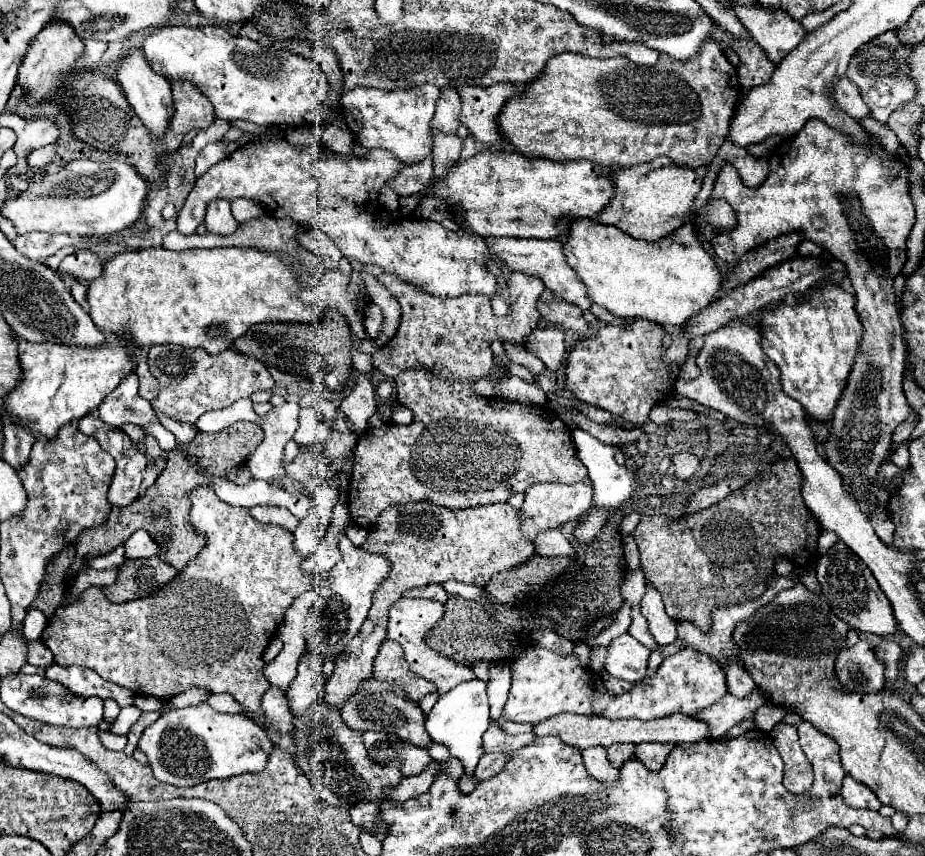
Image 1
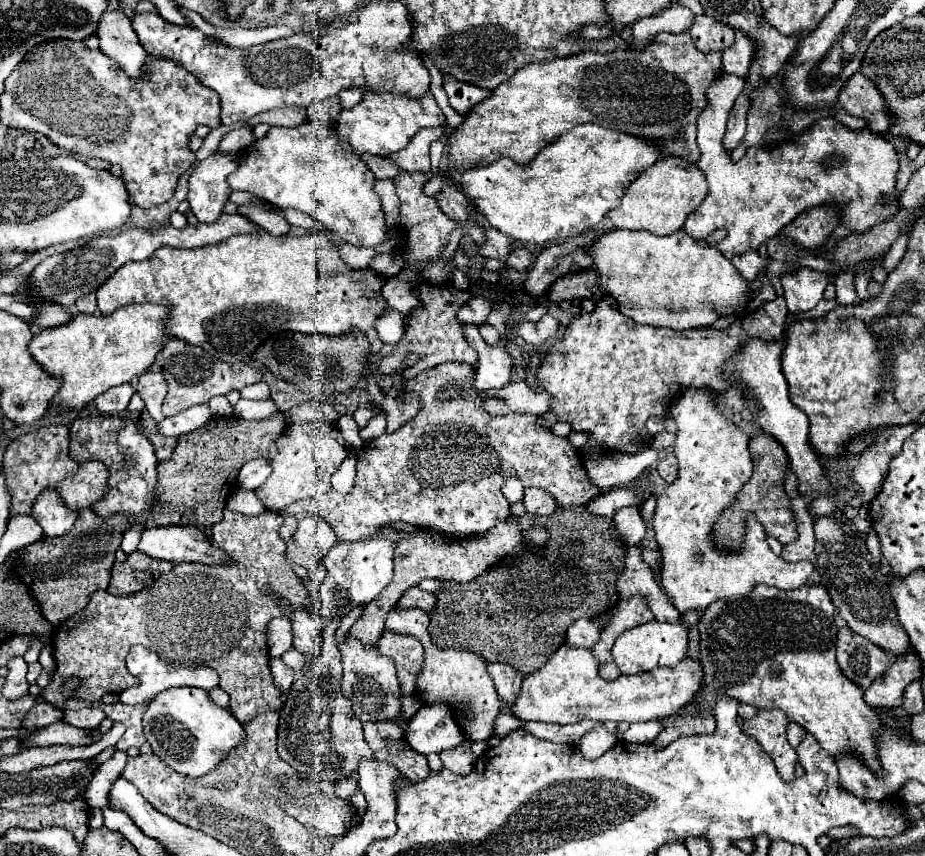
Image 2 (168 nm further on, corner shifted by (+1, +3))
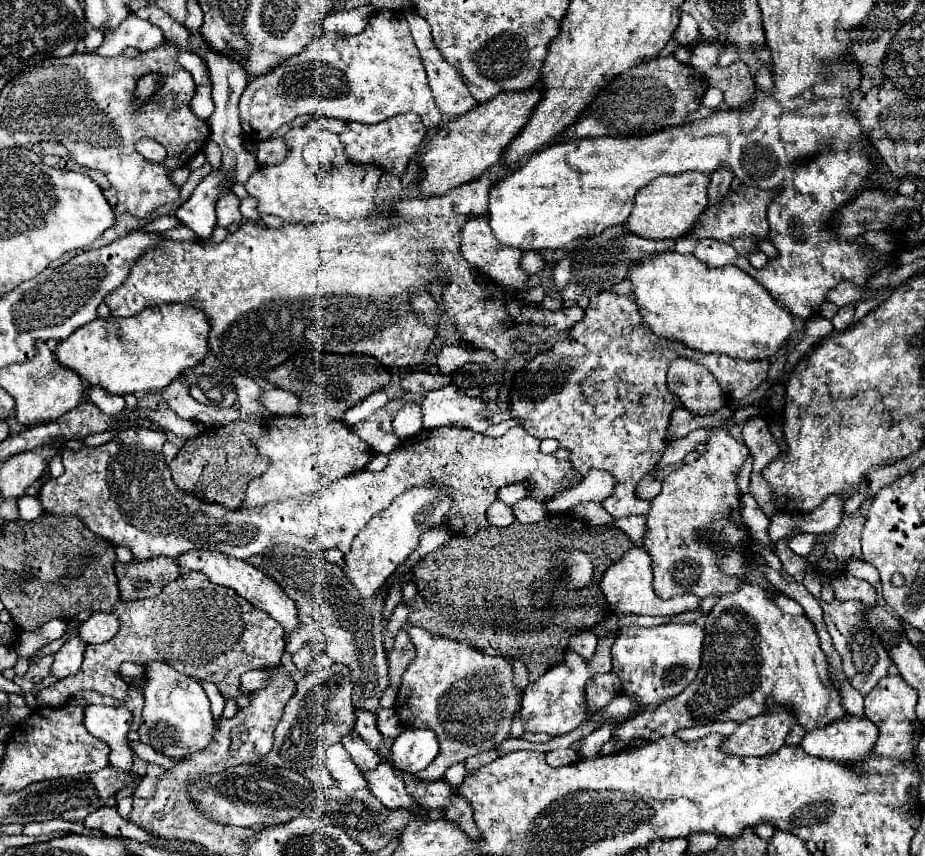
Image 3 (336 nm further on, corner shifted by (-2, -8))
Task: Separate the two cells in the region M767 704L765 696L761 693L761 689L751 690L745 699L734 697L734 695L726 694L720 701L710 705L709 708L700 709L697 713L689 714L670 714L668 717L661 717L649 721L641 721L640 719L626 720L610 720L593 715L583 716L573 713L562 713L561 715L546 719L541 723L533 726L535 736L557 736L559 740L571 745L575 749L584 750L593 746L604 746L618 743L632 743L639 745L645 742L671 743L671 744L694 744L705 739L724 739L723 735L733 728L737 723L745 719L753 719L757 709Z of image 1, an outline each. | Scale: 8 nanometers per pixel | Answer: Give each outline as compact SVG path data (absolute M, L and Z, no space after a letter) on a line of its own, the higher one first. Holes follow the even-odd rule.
M755 688L745 699L726 694L714 705L700 709L691 716L698 721L706 722L711 739L721 740L724 739L723 735L737 723L745 719L753 719L754 713L764 704L767 704L764 694L761 693L761 689Z
M562 713L561 715L546 719L541 723L533 726L535 736L557 736L559 740L571 745L575 749L584 750L593 746L604 746L618 743L632 743L639 745L645 742L671 743L671 744L694 744L700 740L710 738L709 726L706 722L698 721L689 714L670 714L668 717L661 717L649 721L641 721L640 719L626 720L610 720L593 715L583 716L573 713Z

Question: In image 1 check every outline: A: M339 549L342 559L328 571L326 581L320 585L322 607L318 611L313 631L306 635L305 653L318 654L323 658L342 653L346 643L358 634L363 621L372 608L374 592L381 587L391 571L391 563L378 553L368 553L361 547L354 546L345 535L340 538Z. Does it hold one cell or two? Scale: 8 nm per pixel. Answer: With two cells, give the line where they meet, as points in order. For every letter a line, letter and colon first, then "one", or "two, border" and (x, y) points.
A: one

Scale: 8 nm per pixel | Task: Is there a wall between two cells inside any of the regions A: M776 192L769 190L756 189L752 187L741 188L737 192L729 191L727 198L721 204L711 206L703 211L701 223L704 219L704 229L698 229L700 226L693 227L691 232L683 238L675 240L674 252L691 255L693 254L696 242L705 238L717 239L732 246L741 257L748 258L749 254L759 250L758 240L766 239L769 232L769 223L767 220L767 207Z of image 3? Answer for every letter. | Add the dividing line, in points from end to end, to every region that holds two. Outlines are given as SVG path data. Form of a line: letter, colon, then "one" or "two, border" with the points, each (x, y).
A: one

